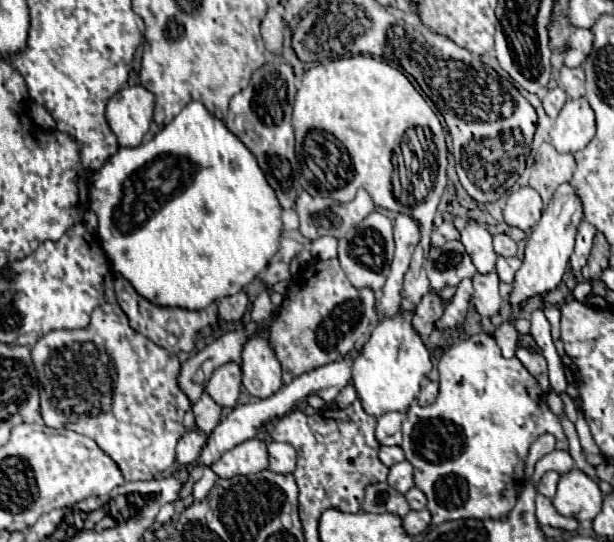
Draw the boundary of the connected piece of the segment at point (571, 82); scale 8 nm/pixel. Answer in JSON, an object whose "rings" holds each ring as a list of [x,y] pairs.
{"rings":[[[562,67],[560,69],[560,85],[572,99],[584,97],[586,91],[584,91],[584,71],[582,71],[582,67],[576,67],[576,69]]]}

